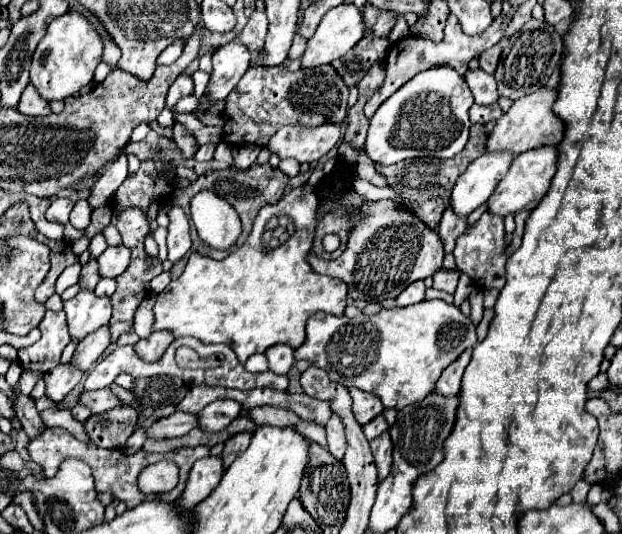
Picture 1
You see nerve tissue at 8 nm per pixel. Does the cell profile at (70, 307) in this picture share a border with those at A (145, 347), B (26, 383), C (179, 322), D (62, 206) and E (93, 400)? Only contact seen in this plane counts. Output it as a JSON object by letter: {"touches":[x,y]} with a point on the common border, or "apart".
{"A":"apart","B":"apart","C":"apart","D":"apart","E":"apart"}

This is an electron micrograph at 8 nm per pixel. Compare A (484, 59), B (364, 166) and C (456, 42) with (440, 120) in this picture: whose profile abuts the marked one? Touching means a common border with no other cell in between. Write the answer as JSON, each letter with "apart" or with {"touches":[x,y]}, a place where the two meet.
{"A":"apart","B":{"touches":[367,156]},"C":{"touches":[415,76]}}

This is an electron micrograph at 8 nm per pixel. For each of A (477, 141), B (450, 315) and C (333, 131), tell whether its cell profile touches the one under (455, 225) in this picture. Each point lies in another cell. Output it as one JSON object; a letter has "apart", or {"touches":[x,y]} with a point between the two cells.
{"A":{"touches":[441,218]},"B":"apart","C":"apart"}

